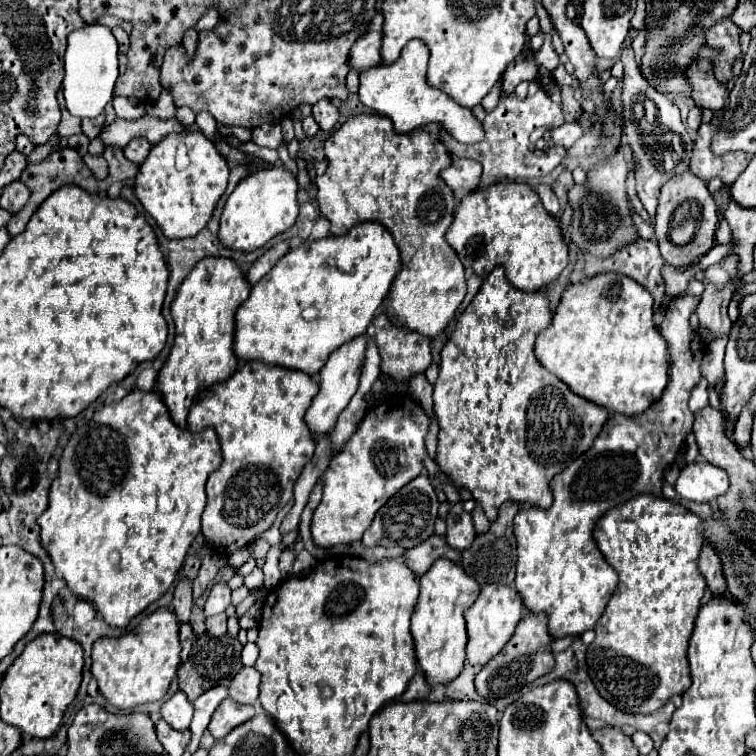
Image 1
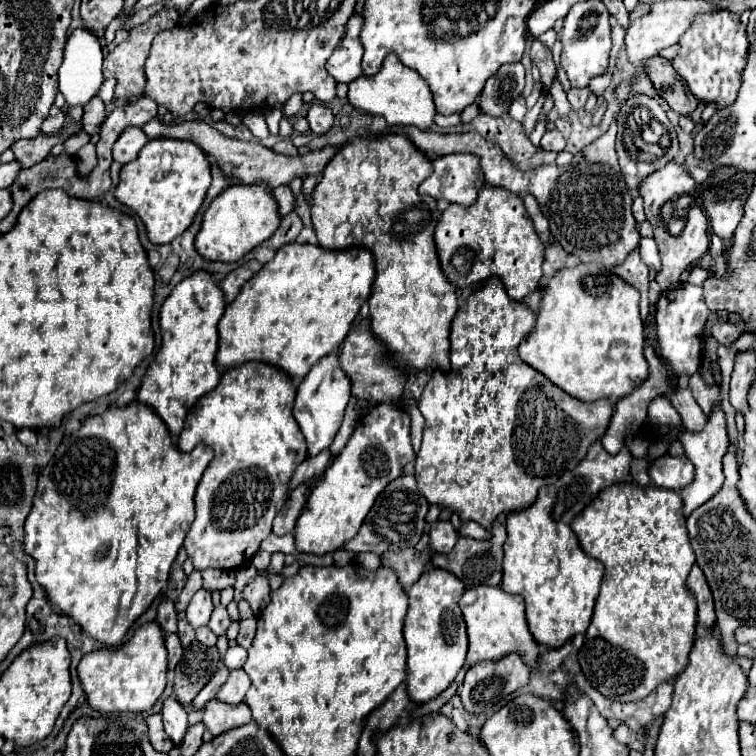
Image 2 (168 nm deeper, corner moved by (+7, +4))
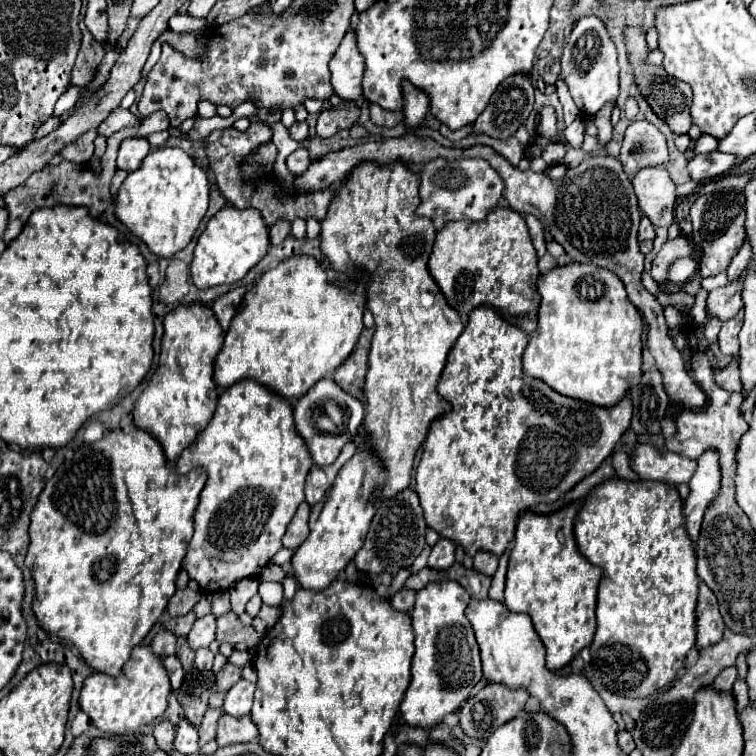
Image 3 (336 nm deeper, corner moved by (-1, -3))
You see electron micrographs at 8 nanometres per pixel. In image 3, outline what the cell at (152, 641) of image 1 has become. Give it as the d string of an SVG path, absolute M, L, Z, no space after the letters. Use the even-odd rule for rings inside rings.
M135 646L117 678L109 678L105 674L91 674L85 678L79 706L99 730L109 734L127 734L157 720L167 708L169 692L169 676L161 664L161 658L155 656L149 646Z

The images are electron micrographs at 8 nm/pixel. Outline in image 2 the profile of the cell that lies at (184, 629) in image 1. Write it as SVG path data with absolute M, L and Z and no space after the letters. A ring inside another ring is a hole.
M169 633L165 637L165 645L167 645L167 651L169 651L169 669L173 669L177 665L177 661L181 659L181 653L183 653L179 635L177 633Z

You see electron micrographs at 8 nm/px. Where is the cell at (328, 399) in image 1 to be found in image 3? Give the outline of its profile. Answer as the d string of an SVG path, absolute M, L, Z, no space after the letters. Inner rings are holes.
M323 378L317 388L309 390L301 402L295 402L293 406L293 422L297 434L305 440L309 454L317 466L333 464L341 452L341 448L357 434L357 428L363 420L363 404L359 400L353 400L353 396L345 394L333 380Z

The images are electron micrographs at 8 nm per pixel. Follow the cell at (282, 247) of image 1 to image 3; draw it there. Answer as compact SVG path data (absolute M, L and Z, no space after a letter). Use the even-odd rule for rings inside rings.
M235 288L235 290L219 296L219 298L211 304L211 310L215 312L217 322L219 322L219 326L223 328L223 332L229 328L229 322L231 322L233 314L235 314L237 306L241 304L245 290L247 290L247 288Z

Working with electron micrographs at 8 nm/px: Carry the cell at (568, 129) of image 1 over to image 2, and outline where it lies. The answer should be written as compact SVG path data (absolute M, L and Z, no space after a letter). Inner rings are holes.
M557 129L547 131L543 135L543 139L541 139L541 149L545 149L545 151L557 151L559 153L559 151L565 149L565 137Z

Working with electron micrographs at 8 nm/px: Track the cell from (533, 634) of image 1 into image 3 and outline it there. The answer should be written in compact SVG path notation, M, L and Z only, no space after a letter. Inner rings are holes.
M489 684L459 710L459 726L469 738L487 740L493 730L523 712L527 698L529 694L525 694L525 690L509 690L507 686Z

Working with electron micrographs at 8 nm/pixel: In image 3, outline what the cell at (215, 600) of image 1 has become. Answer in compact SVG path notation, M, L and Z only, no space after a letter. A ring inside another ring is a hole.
M207 614L199 620L195 620L195 624L187 636L189 648L191 650L207 648L213 640L215 640L215 618L213 618L213 614Z

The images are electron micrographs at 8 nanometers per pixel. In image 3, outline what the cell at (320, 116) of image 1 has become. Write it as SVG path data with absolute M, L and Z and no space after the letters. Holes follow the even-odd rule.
M345 102L343 106L323 110L319 112L319 120L317 120L317 136L331 138L339 130L355 124L357 118L359 118L359 106L355 102Z

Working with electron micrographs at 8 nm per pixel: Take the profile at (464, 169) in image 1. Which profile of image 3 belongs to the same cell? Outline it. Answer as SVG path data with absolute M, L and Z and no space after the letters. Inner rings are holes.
M433 158L419 172L419 196L421 204L417 206L417 216L425 218L443 218L445 222L485 220L487 214L497 208L503 200L505 182L483 158L459 158L445 160Z

